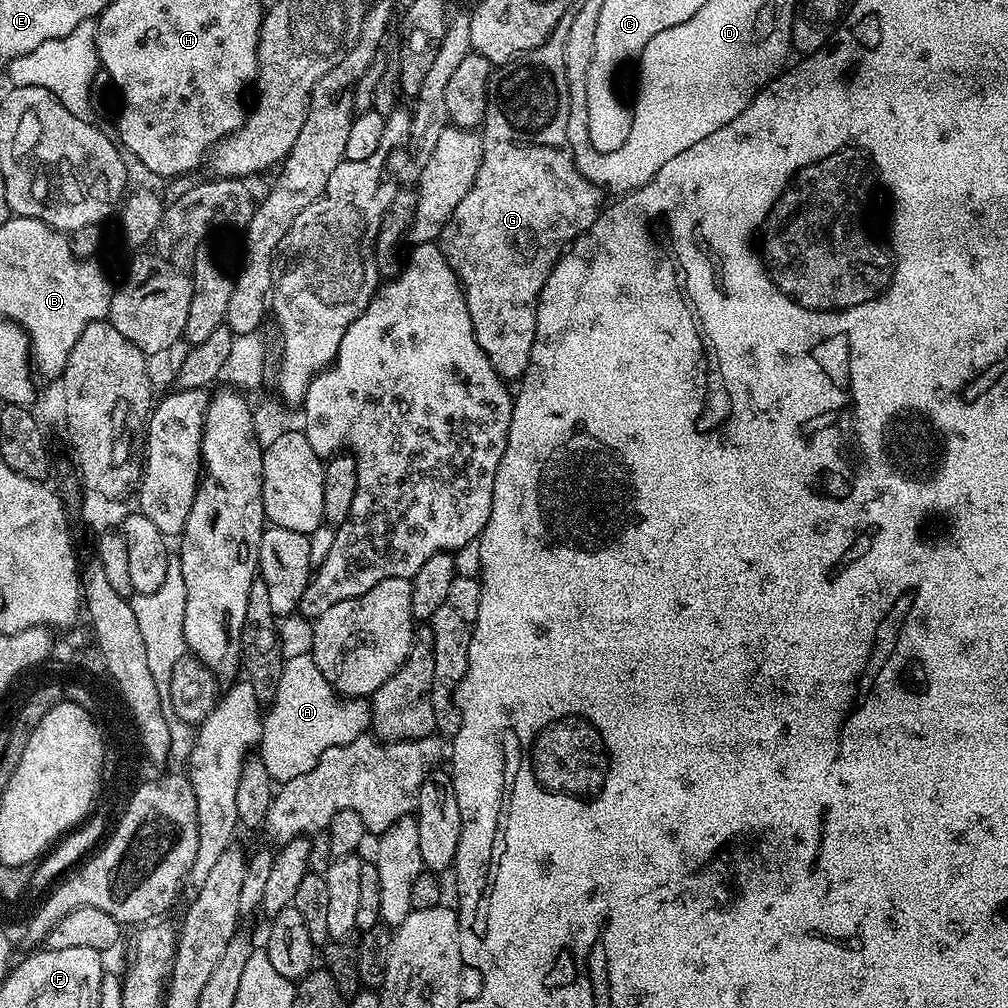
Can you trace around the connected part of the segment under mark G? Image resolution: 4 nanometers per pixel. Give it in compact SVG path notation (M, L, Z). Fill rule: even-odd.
M569 11L566 14L562 14L559 24L548 35L548 40L542 42L540 48L533 48L532 51L517 56L515 60L499 65L493 71L492 79L488 82L488 105L486 106L486 114L482 125L484 153L480 159L480 169L472 188L466 194L466 198L462 198L462 202L458 202L458 206L452 212L452 217L448 219L448 223L438 233L438 243L444 252L444 257L448 259L450 267L456 271L456 276L460 279L460 285L464 288L466 306L470 312L472 332L476 335L478 346L482 346L482 350L490 358L494 370L506 382L519 381L528 368L530 350L534 346L534 334L536 333L536 302L540 299L540 291L546 282L546 278L551 274L552 268L562 255L562 249L571 245L572 241L577 236L582 235L590 226L594 226L594 222L598 219L606 204L606 199L604 200L605 193L602 191L601 185L592 183L578 171L575 162L572 161L572 154L568 147L566 122L568 121L569 65L564 62L564 43L566 42L566 34L570 34L571 25L572 12Z

